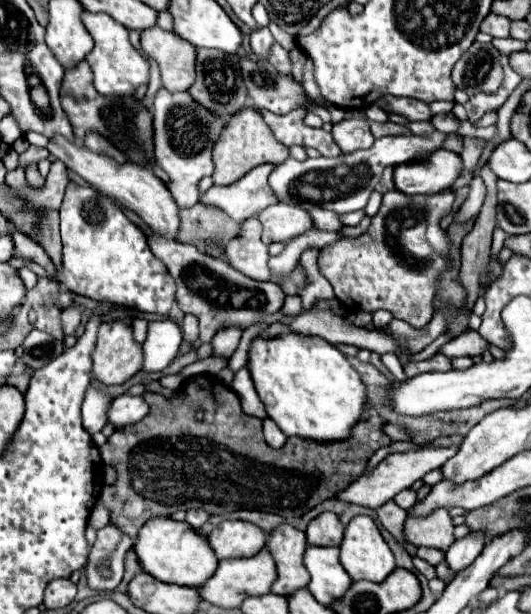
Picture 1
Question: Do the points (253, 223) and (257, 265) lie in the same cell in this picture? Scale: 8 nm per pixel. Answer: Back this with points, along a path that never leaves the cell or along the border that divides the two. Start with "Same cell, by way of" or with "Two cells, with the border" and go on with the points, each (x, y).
Same cell, by way of (252, 244)

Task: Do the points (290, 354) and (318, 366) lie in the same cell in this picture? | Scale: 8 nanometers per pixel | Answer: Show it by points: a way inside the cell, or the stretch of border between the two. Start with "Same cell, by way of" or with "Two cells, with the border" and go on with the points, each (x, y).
Same cell, by way of (307, 368)

